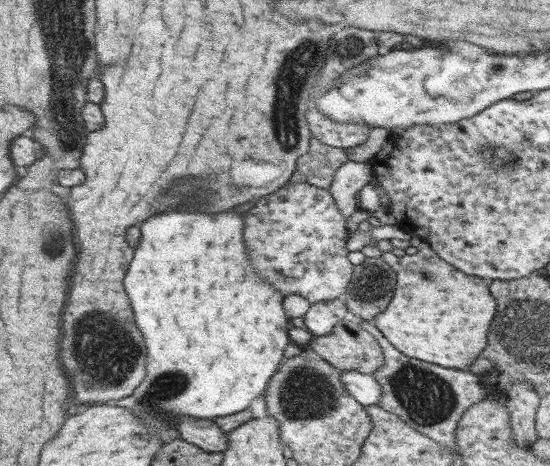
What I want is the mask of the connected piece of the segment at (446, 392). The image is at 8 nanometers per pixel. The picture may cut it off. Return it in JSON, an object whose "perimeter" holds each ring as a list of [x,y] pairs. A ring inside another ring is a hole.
{"perimeter":[[[359,318],[355,320],[361,329],[375,338],[383,355],[383,364],[371,374],[381,391],[377,406],[385,412],[397,415],[405,421],[405,424],[413,427],[423,436],[429,437],[429,440],[435,444],[449,450],[455,449],[457,424],[471,405],[481,403],[485,399],[486,383],[467,370],[441,368],[441,365],[407,358],[375,328],[372,321]]]}

